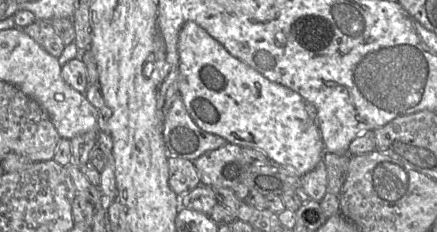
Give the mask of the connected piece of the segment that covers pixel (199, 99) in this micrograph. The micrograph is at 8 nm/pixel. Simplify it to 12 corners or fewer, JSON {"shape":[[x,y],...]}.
{"shape":[[187,21],[178,38],[189,115],[302,177],[323,160],[296,92]]}

